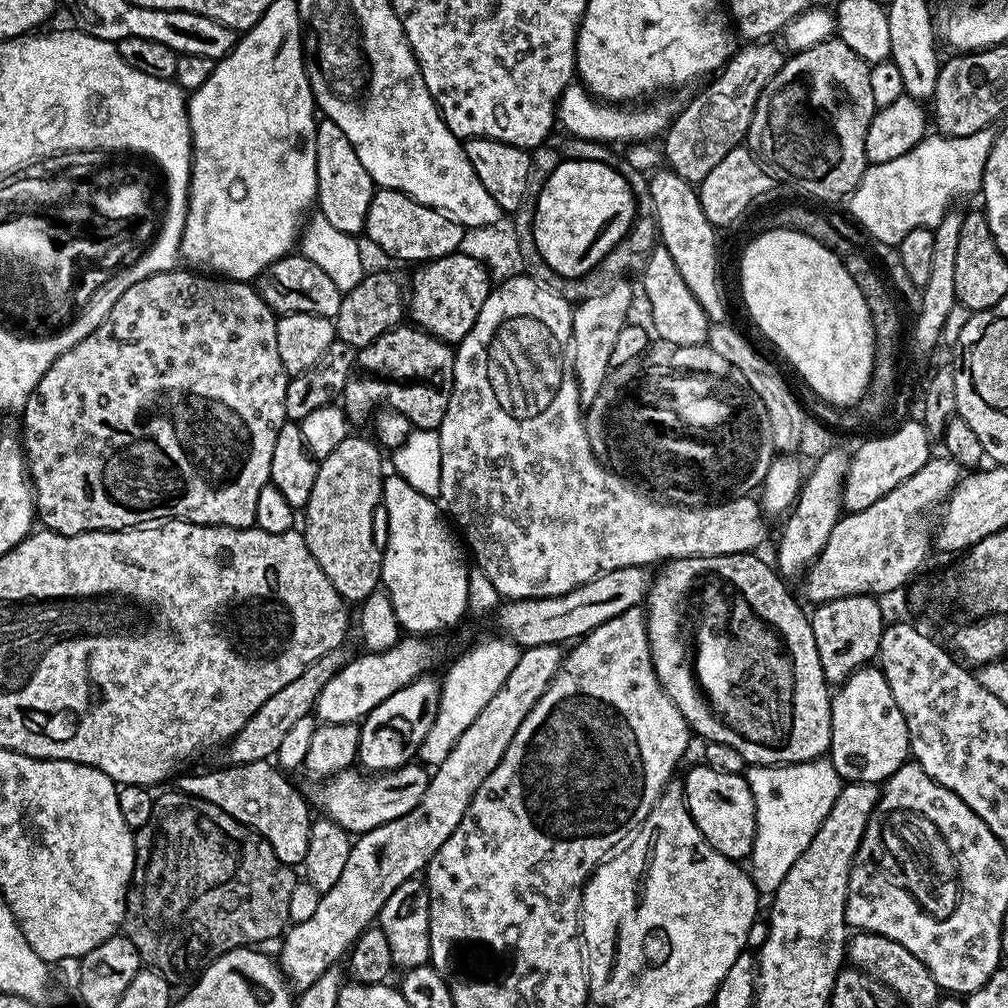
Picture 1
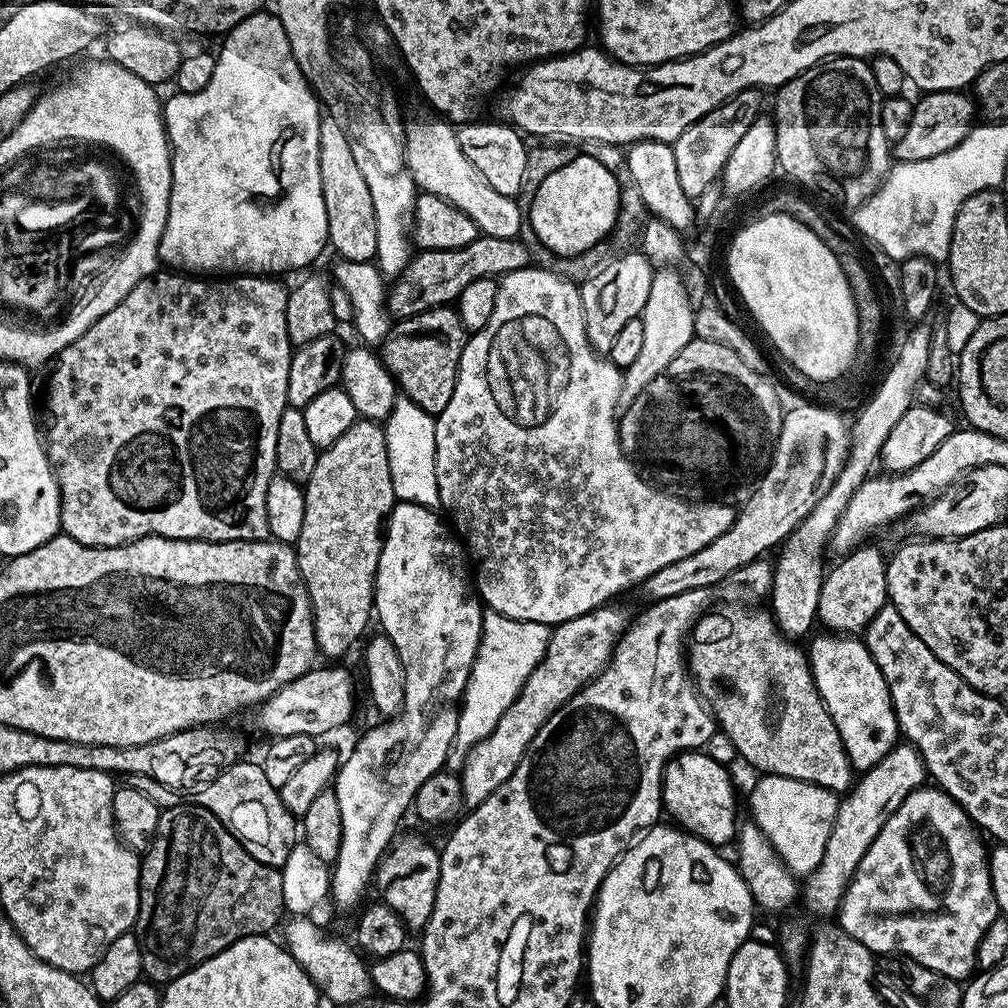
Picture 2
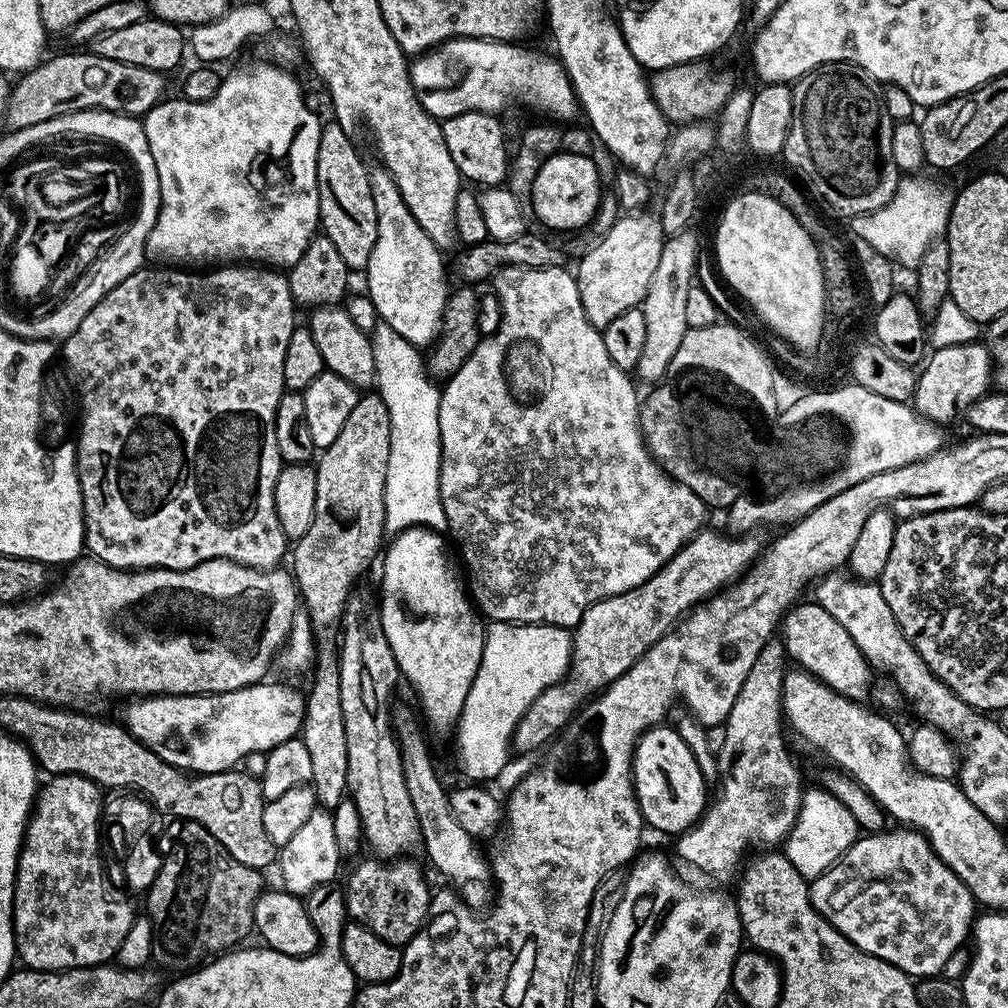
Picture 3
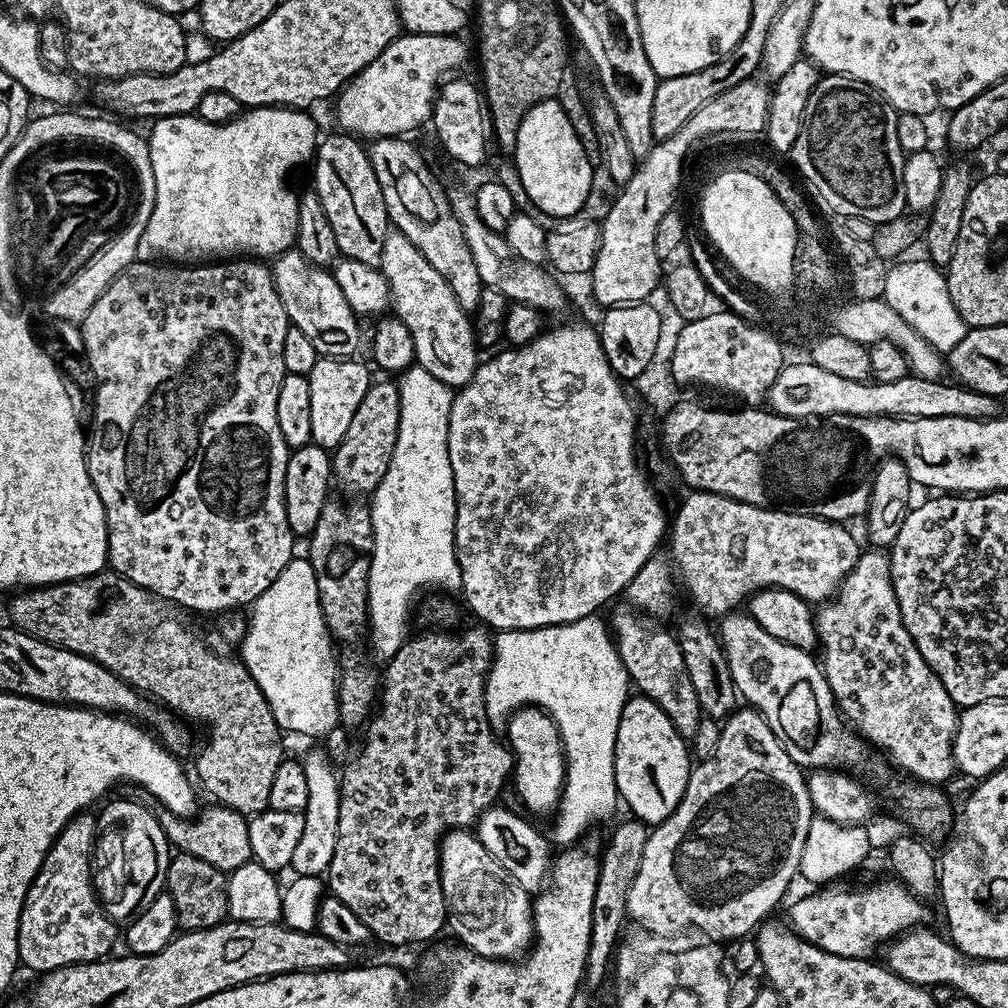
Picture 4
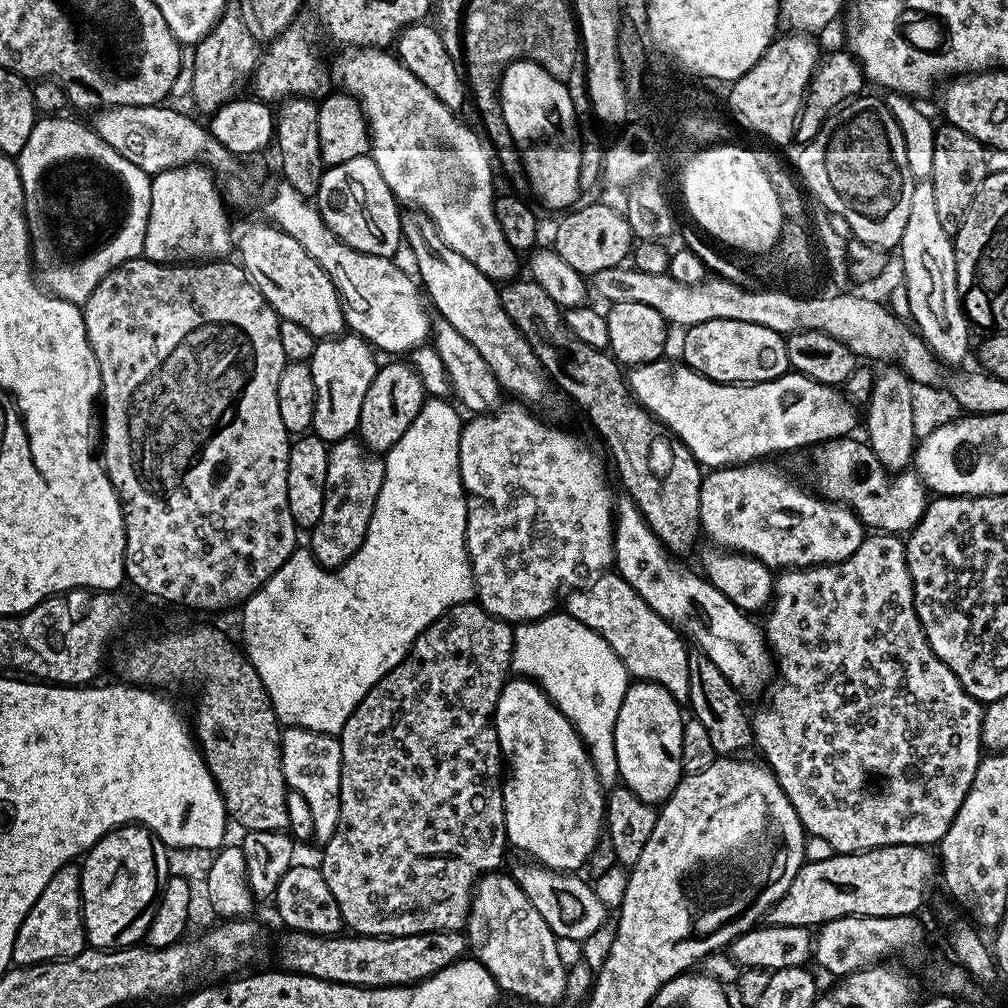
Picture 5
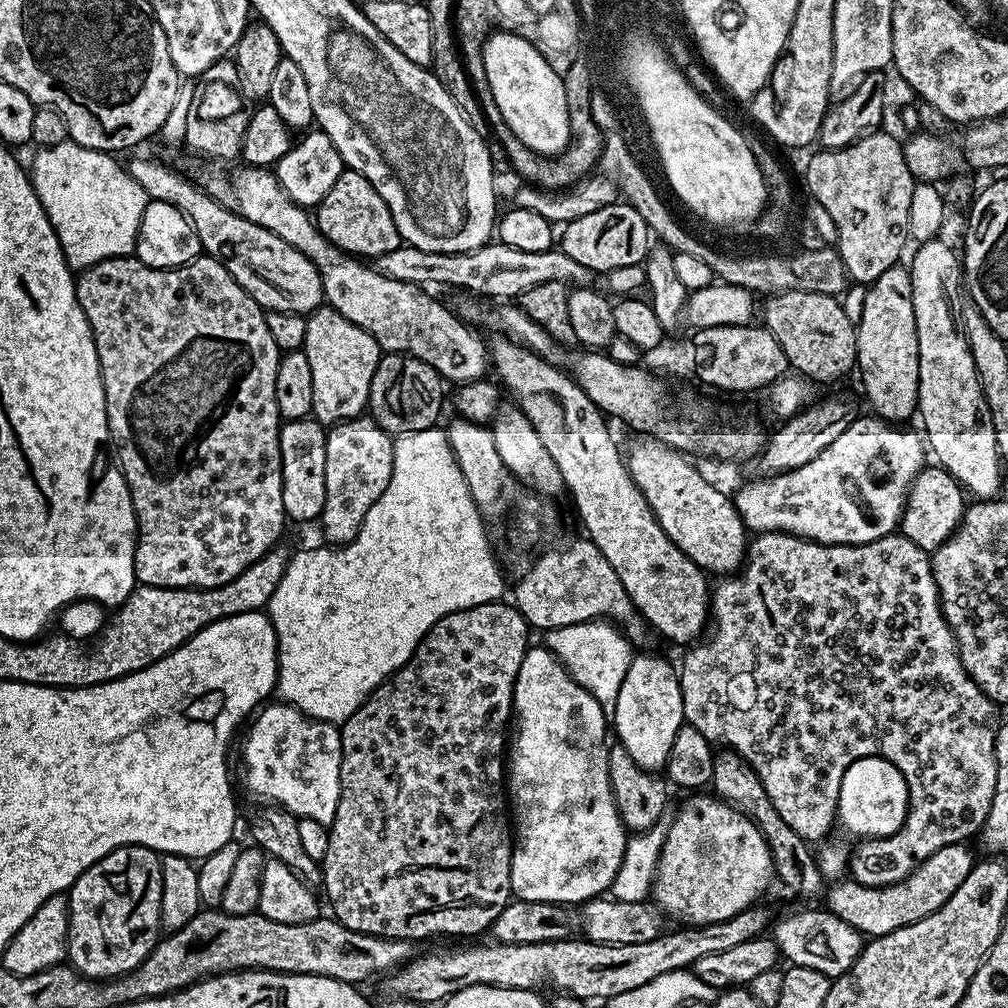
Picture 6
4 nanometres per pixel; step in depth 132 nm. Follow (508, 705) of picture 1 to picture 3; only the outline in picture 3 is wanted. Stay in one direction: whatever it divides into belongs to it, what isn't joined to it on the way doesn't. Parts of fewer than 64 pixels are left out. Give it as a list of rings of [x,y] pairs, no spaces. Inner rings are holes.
[[[708,531],[697,532],[680,547],[674,558],[670,558],[670,562],[666,562],[637,588],[617,596],[607,596],[605,600],[588,607],[572,632],[572,662],[568,675],[559,684],[552,684],[545,692],[538,694],[526,714],[522,714],[512,735],[512,748],[515,751],[536,752],[540,747],[543,749],[553,737],[568,727],[589,697],[626,674],[626,670],[630,670],[638,658],[647,654],[654,642],[671,632],[696,605],[703,604],[709,596],[735,584],[761,555],[759,535],[723,536],[720,532]]]

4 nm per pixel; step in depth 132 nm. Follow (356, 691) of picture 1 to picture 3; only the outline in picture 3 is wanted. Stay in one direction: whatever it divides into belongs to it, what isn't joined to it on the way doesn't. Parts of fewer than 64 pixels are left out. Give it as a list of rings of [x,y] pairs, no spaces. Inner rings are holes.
[[[261,682],[229,692],[209,692],[202,696],[146,696],[127,701],[123,727],[134,739],[146,745],[158,758],[170,766],[188,774],[207,774],[227,772],[235,769],[236,764],[255,752],[267,753],[274,746],[287,740],[297,739],[304,722],[305,693],[295,692],[284,684]]]

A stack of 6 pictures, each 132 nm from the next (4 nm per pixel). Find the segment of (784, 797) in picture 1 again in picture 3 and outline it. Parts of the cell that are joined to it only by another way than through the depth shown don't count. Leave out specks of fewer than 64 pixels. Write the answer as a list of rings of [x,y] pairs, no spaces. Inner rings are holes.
[[[809,787],[800,804],[799,817],[792,833],[784,844],[784,853],[792,865],[805,879],[813,880],[821,876],[838,861],[844,852],[859,837],[857,820],[838,798],[834,798],[827,789]]]

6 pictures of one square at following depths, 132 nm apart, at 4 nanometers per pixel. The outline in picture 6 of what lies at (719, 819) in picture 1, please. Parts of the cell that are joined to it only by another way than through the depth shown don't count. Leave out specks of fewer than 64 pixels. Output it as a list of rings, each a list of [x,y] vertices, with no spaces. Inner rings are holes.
[[[633,655],[622,690],[618,690],[614,719],[615,739],[629,752],[630,758],[644,769],[663,769],[676,735],[686,724],[677,669],[660,656]]]

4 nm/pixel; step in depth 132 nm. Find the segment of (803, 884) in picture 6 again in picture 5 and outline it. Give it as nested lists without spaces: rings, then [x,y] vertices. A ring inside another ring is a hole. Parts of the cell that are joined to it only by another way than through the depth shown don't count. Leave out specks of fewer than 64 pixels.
[[[702,654],[689,655],[690,662],[690,690],[688,691],[687,707],[692,707],[691,715],[702,725],[706,726],[707,735],[710,737],[711,745],[716,751],[717,757],[732,758],[743,748],[752,748],[754,744],[754,733],[749,709],[744,709],[741,693],[729,682]]]

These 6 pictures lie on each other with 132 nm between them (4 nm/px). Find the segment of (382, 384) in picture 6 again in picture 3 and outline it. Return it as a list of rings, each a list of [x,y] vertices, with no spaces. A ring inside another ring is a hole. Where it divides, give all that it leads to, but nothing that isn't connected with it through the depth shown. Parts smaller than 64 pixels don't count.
[[[379,394],[361,395],[356,401],[354,410],[350,410],[350,418],[346,418],[346,426],[342,426],[338,438],[334,438],[334,442],[330,442],[330,446],[323,449],[315,461],[318,487],[314,497],[314,522],[310,522],[310,530],[306,530],[306,534],[302,534],[302,538],[295,541],[290,552],[290,560],[292,556],[290,571],[296,581],[299,595],[302,597],[303,611],[312,621],[316,641],[314,661],[316,677],[312,680],[312,693],[309,691],[306,696],[304,722],[298,736],[304,741],[306,751],[310,754],[310,774],[312,775],[310,786],[316,795],[316,803],[319,807],[329,810],[336,809],[349,795],[346,778],[346,721],[342,719],[342,690],[338,686],[338,662],[340,661],[338,629],[348,596],[353,588],[357,587],[359,580],[356,579],[371,566],[376,551],[378,556],[386,540],[384,491],[389,462],[390,410],[386,410],[386,402]]]

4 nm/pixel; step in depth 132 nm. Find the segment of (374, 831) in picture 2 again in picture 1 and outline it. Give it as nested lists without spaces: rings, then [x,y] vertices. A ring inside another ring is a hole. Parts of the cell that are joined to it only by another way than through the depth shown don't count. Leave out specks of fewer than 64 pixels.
[[[388,474],[384,478],[382,516],[388,519],[388,541],[382,544],[380,578],[383,591],[388,593],[394,606],[394,614],[401,629],[408,634],[432,634],[428,632],[440,632],[443,628],[454,627],[468,612],[470,564],[464,561],[465,549],[457,533],[450,527],[441,505],[431,496],[418,494],[418,490],[414,490],[414,486],[410,486],[410,482],[401,476]],[[425,674],[402,690],[390,694],[386,702],[374,706],[374,710],[364,717],[358,742],[358,764],[361,769],[372,774],[391,772],[409,763],[419,753],[440,705],[441,681],[431,680],[430,677]]]

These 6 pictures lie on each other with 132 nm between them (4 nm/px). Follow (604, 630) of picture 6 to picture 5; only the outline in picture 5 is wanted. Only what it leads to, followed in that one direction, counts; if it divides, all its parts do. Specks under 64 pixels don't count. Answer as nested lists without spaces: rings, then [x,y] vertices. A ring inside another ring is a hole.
[[[543,616],[541,620],[515,625],[511,671],[517,677],[540,685],[584,740],[601,785],[615,785],[620,771],[614,746],[614,726],[618,710],[622,710],[622,698],[626,698],[630,673],[612,647],[573,616]]]

